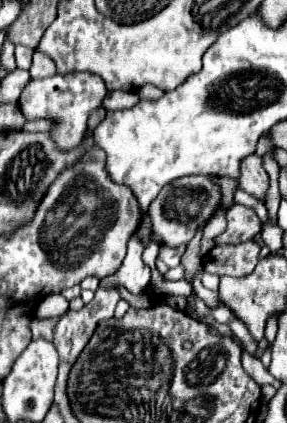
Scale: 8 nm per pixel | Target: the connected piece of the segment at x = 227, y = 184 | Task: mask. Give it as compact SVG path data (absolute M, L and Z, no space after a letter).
M218 177L218 185L222 187L222 207L230 207L236 183L232 179L228 179L228 177Z

